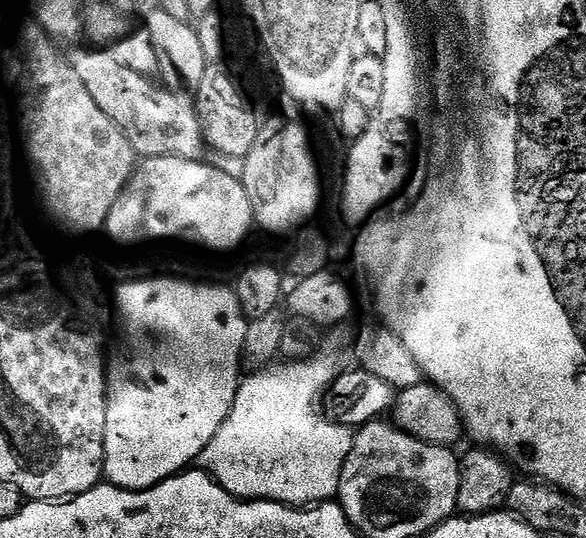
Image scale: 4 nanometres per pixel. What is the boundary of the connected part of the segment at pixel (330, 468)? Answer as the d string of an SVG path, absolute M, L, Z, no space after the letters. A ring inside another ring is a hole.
M332 333L325 339L320 351L305 361L268 363L249 372L241 380L234 407L230 415L226 415L226 423L222 423L218 435L202 451L199 468L231 497L241 501L277 501L279 505L293 507L315 507L331 502L339 494L344 461L352 451L354 433L346 426L335 425L328 420L318 406L336 378L349 368L348 360L353 360L353 357L353 334ZM330 349L336 349L336 358L328 356Z

